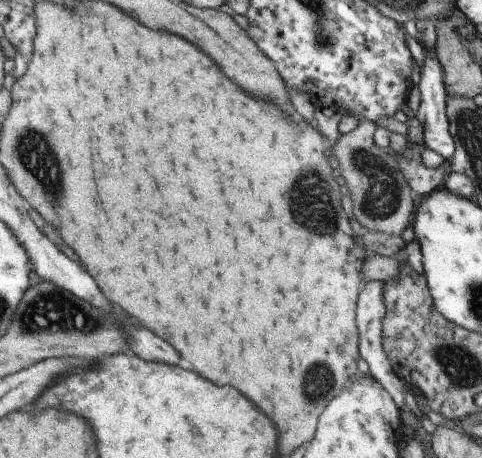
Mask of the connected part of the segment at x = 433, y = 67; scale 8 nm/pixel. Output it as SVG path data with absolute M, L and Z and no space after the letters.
M436 55L424 58L419 93L421 102L415 115L424 130L424 148L441 155L447 166L456 152L456 144L448 123L444 68Z

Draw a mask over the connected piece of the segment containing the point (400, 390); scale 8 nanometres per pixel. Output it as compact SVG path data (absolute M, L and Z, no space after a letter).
M378 281L367 282L366 286L364 286L364 292L360 292L358 318L360 357L362 357L370 367L369 375L382 384L382 387L392 396L399 410L402 411L405 408L409 410L408 405L405 403L405 381L394 374L392 362L390 362L390 358L386 356L386 352L382 349L382 320L384 320L384 316L386 315L384 294L382 294L382 292L384 292L384 283Z

